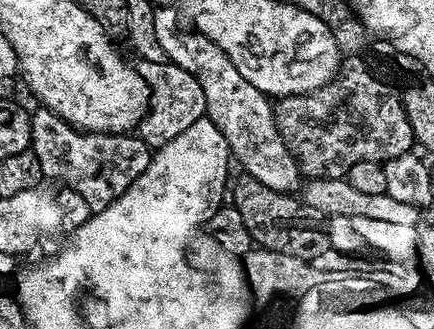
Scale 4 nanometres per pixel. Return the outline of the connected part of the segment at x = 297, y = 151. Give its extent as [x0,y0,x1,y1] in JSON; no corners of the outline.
[273,58,415,180]

